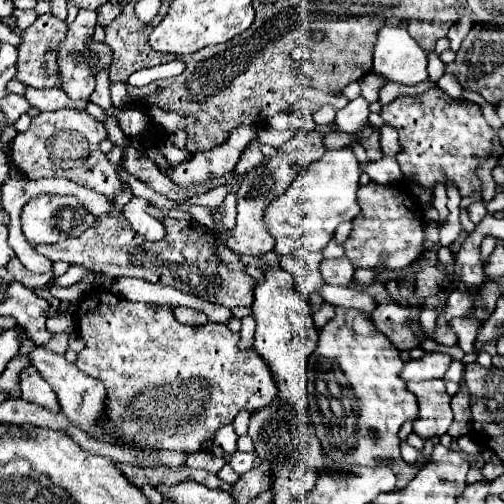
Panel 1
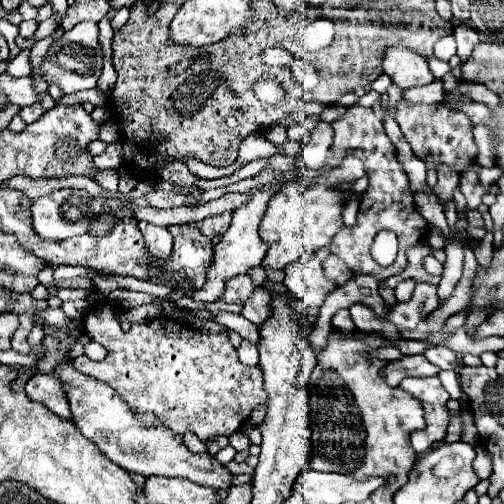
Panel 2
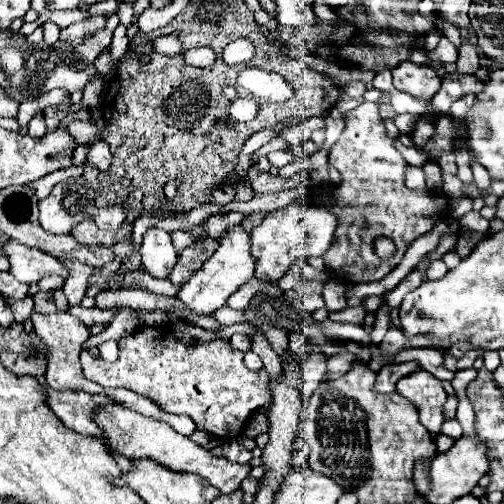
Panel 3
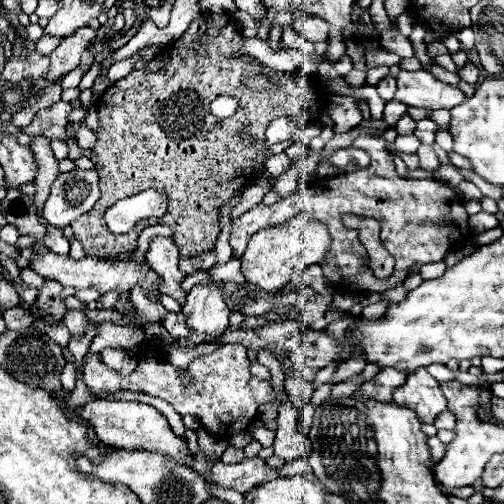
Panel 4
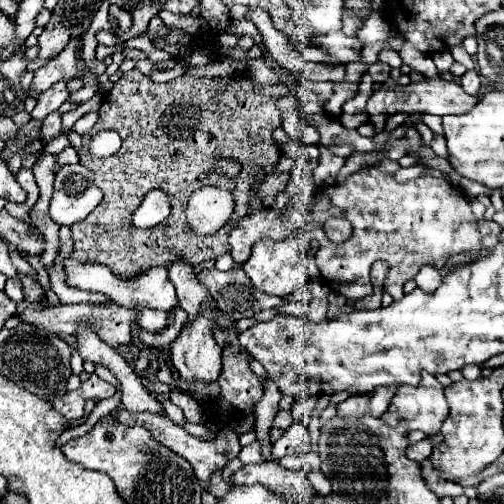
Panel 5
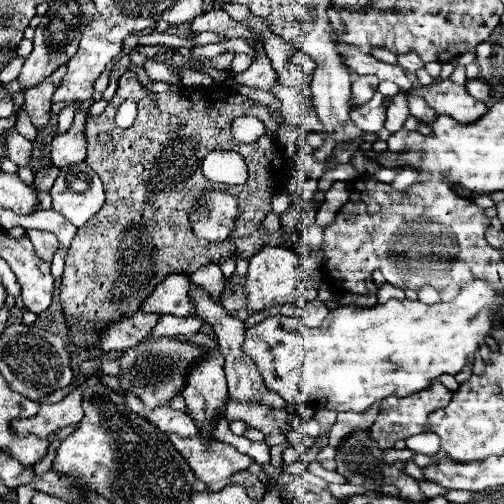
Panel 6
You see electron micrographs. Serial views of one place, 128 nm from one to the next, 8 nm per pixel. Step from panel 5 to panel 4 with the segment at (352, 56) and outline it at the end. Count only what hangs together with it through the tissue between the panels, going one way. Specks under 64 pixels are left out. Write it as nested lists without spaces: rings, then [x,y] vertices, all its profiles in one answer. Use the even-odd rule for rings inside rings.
[[[298,16],[294,28],[308,42],[328,42],[328,38],[332,34],[330,26],[324,20],[316,18],[316,16]]]

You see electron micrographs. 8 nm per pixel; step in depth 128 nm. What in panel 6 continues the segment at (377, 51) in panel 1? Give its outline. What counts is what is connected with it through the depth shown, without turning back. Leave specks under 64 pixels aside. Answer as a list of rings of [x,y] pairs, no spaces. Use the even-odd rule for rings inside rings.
[[[438,80],[432,86],[420,86],[412,92],[406,92],[406,96],[422,96],[438,114],[452,116],[460,124],[472,124],[488,112],[484,102],[474,100],[466,86],[454,84],[452,80]]]

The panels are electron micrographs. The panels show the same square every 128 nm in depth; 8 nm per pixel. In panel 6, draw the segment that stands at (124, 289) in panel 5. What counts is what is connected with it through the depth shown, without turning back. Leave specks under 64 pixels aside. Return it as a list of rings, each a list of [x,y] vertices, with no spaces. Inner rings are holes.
[[[172,274],[166,276],[162,284],[158,284],[144,302],[144,312],[156,312],[156,314],[174,314],[174,316],[194,316],[196,308],[190,300],[190,292],[194,290],[194,284],[190,276],[186,274]]]

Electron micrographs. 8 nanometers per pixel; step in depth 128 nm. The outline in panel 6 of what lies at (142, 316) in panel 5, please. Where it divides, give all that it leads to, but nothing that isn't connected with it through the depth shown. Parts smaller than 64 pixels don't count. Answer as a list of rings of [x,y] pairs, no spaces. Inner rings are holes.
[[[160,316],[160,322],[156,324],[152,336],[148,338],[160,338],[160,336],[194,336],[198,334],[200,326],[204,326],[204,320],[192,318],[178,318],[178,316]]]

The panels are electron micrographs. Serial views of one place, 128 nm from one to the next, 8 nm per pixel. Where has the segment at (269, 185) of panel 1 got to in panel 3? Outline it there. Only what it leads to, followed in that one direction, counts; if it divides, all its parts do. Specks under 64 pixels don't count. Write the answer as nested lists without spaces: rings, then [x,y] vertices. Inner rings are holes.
[[[332,108],[328,114],[326,114],[326,142],[324,142],[324,148],[330,150],[332,144],[338,140],[340,132],[344,130],[344,114],[338,110],[338,108]],[[234,226],[234,228],[230,228],[230,232],[226,236],[220,238],[220,246],[212,254],[212,258],[208,258],[204,262],[204,266],[182,286],[182,290],[178,292],[178,298],[194,314],[210,316],[210,314],[214,314],[214,310],[222,308],[226,304],[226,300],[242,284],[246,284],[252,276],[254,276],[254,260],[250,254],[250,236],[242,226]]]

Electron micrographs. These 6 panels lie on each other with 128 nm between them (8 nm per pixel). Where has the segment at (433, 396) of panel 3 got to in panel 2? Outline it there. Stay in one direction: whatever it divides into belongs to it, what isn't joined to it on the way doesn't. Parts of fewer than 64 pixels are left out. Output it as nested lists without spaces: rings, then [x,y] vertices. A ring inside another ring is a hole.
[[[438,376],[432,378],[404,378],[400,382],[400,388],[406,390],[410,396],[414,396],[422,408],[424,408],[424,420],[426,428],[412,432],[412,446],[418,452],[426,452],[432,442],[440,442],[446,434],[450,414],[446,408],[448,392],[442,388]]]

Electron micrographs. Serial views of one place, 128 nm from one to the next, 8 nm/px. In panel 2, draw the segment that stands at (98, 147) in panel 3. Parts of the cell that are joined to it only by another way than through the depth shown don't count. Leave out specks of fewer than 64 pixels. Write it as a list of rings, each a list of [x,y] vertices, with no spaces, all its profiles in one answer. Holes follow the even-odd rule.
[[[112,142],[106,146],[106,150],[94,158],[94,166],[102,172],[102,170],[118,170],[122,162],[122,144],[120,142]]]

